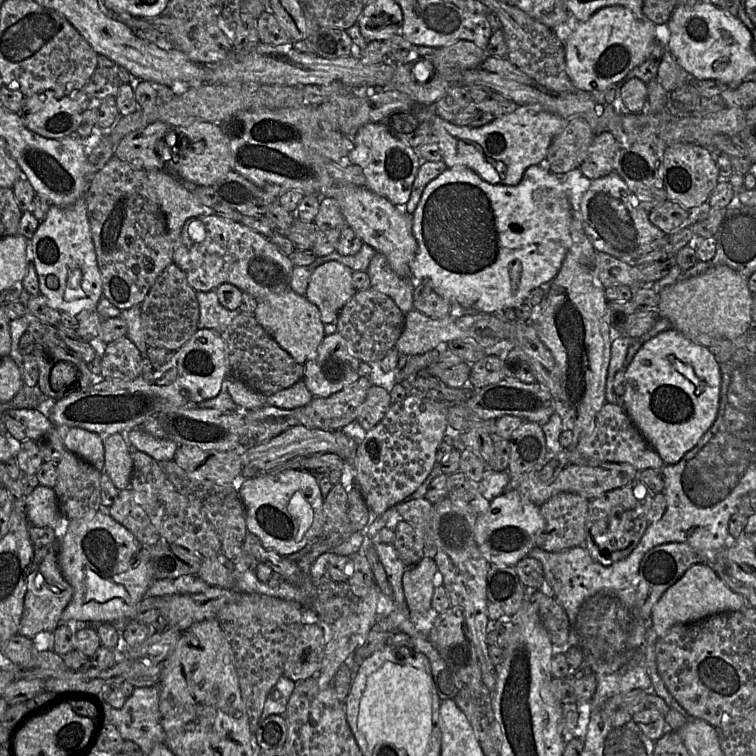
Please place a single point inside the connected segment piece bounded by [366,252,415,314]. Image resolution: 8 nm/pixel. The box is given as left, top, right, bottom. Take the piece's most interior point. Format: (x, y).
(382, 278)

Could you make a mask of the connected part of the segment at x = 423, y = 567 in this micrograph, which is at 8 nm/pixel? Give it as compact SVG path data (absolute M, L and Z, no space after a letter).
M423 556L423 558L415 565L407 568L402 577L402 586L404 591L404 596L411 612L411 620L414 623L415 616L420 616L426 614L431 607L431 599L433 596L434 588L438 585L441 585L440 579L439 582L436 582L438 578L438 568L433 558L429 556Z

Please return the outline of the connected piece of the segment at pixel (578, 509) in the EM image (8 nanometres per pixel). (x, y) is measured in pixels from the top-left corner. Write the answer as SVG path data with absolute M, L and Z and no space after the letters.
M562 492L552 496L540 507L545 527L537 547L559 552L583 545L589 504L588 499L575 493Z

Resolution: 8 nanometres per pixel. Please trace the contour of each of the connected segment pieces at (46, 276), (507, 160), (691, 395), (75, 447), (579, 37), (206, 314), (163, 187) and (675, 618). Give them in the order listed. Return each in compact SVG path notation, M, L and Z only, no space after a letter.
M85 195L69 207L52 205L31 238L31 246L40 294L46 298L48 305L74 317L81 312L95 311L103 289Z
M526 104L478 128L457 126L437 114L432 116L431 124L432 135L438 138L442 160L447 167L463 165L488 183L515 186L528 167L546 158L548 148L567 120L538 104Z
M672 328L647 340L626 367L623 407L665 464L676 464L715 422L721 369L712 351Z
M69 428L63 437L63 444L70 451L99 471L104 469L104 442L99 434L85 429Z
M625 6L601 8L578 27L564 42L567 73L575 89L604 92L642 64L656 44L656 24L638 18Z
M215 290L207 292L197 292L199 303L199 322L198 328L209 328L221 334L231 321L241 312L239 309L229 310L225 308L218 299Z
M147 171L147 178L156 193L168 233L174 243L181 237L184 225L189 219L213 214L212 208L202 205L192 192L164 171Z
M696 563L654 605L650 625L660 638L676 624L697 622L713 614L739 611L749 606L747 600L732 591L708 563Z

